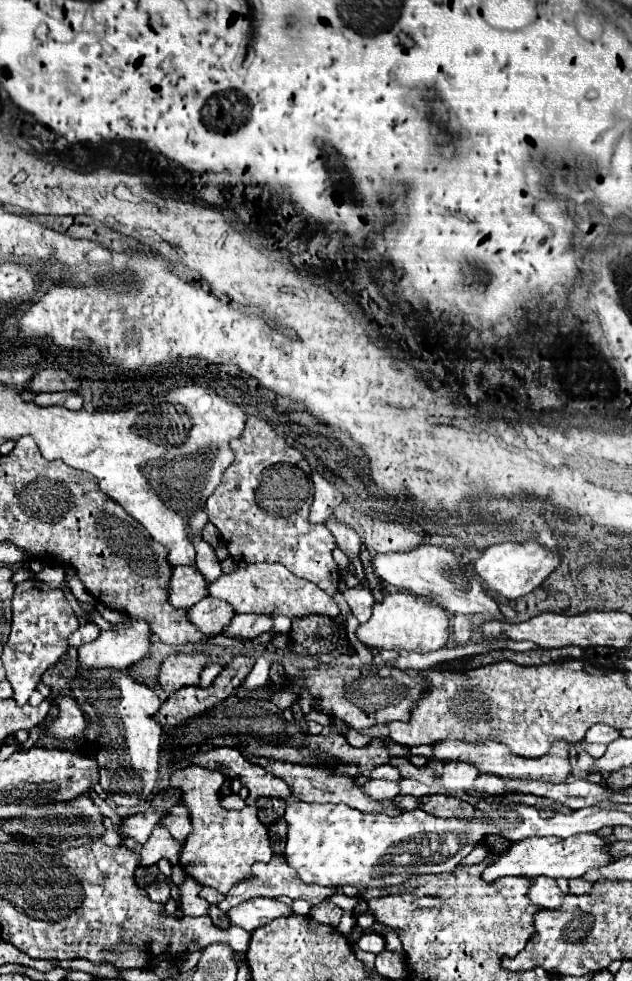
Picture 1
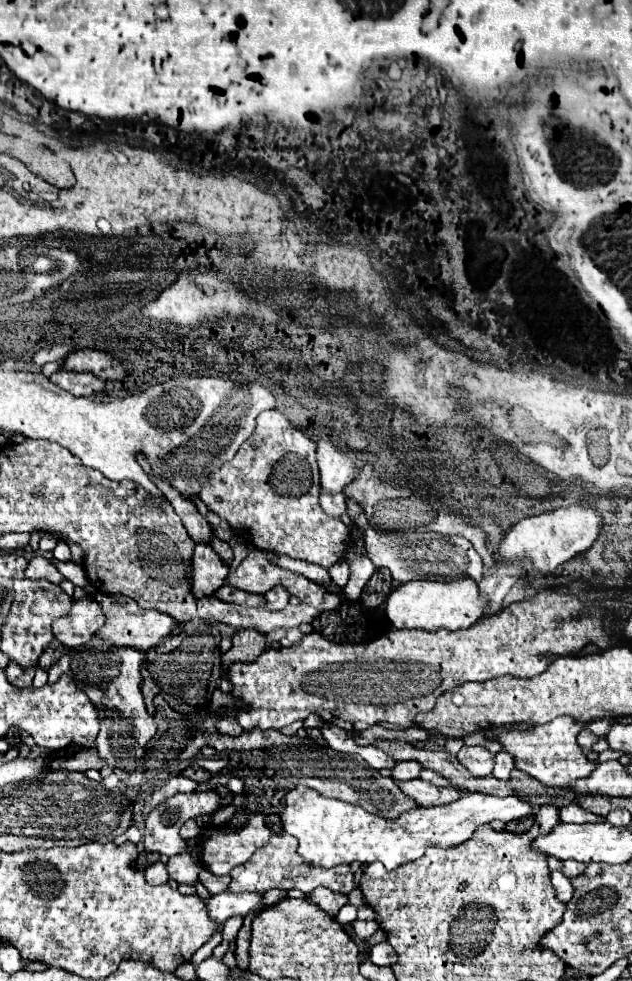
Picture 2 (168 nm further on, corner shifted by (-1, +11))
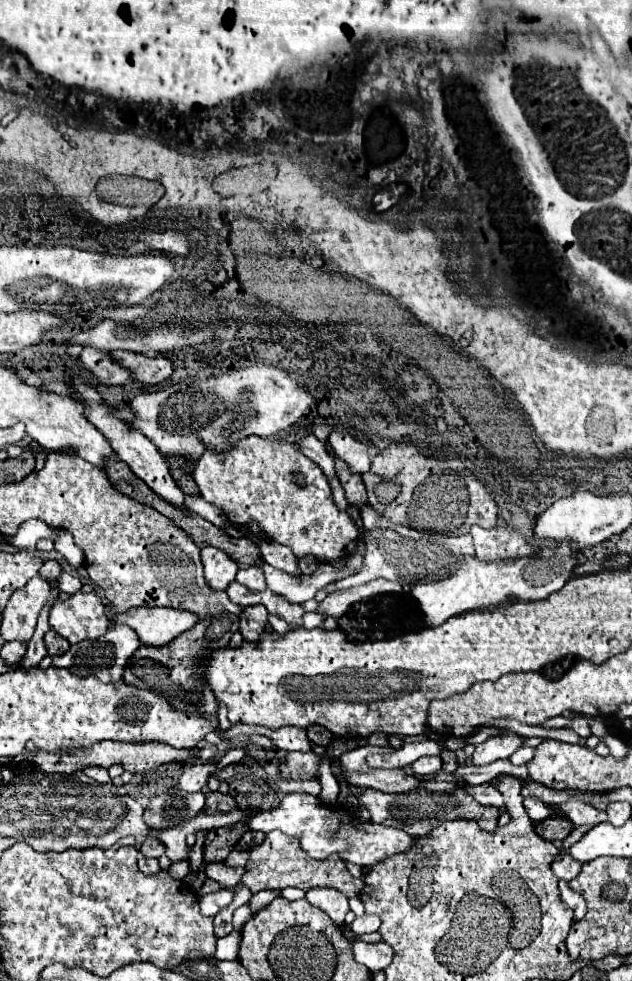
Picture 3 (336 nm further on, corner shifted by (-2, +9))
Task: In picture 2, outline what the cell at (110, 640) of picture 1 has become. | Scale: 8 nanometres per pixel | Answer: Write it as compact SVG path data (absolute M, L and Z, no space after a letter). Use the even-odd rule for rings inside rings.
M95 592L93 598L103 606L103 614L107 618L103 630L99 630L97 636L101 636L101 640L113 642L115 646L135 646L139 650L149 650L151 646L157 646L165 636L173 634L175 630L177 622L169 614L159 610L143 610L137 606L137 602L133 602L133 598L101 594L101 592Z

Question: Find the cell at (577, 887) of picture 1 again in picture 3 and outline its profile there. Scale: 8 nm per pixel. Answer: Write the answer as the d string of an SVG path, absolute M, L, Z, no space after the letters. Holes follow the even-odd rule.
M564 854L564 858L562 858L562 860L552 862L552 870L554 870L554 874L556 874L558 878L562 878L562 880L570 882L572 878L576 878L576 876L580 874L582 864L580 864L580 862L576 862L570 854Z

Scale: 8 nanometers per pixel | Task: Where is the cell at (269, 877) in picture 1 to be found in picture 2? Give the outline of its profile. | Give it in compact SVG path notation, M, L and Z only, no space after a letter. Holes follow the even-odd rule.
M281 832L281 834L271 834L269 842L261 848L255 850L255 854L251 856L249 862L237 866L231 872L231 884L229 890L231 892L267 892L271 888L281 888L281 890L291 890L291 888L299 888L305 894L309 894L309 890L317 888L317 886L325 886L333 892L341 892L341 894L349 894L355 888L355 878L353 872L347 864L341 866L333 866L333 868L321 868L321 866L311 866L307 864L299 854L297 854L297 838Z

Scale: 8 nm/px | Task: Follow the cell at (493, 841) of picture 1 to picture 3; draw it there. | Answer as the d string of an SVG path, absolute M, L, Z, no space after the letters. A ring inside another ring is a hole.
M546 818L542 822L534 824L534 830L538 836L546 840L564 840L572 832L572 822L568 818Z

